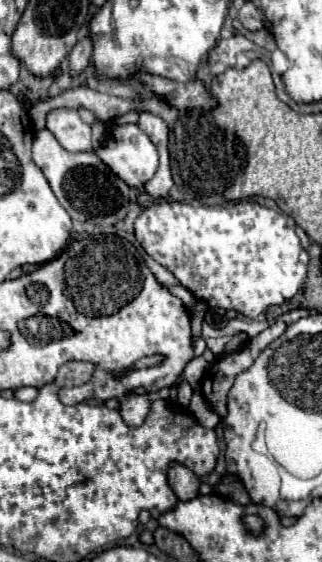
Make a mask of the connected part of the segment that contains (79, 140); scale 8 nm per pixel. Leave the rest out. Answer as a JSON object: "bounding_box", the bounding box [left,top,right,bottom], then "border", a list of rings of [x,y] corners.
{"bounding_box":[47,110,91,152],"border":[[[53,110],[47,116],[47,128],[55,134],[59,144],[71,152],[91,150],[91,128],[81,120],[77,110]]]}

